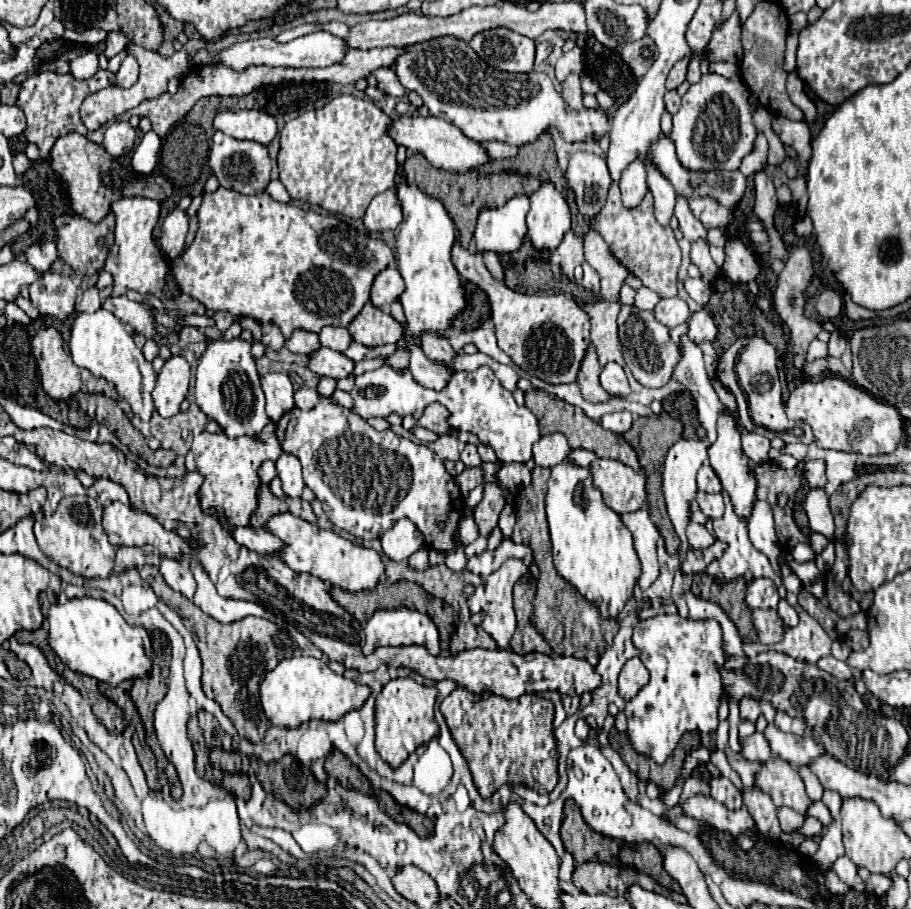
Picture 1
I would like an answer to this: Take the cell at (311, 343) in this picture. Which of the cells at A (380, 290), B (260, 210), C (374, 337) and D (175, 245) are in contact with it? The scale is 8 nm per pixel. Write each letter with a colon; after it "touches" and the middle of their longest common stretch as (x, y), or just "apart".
A: apart
B: touches (302, 330)
C: apart
D: apart

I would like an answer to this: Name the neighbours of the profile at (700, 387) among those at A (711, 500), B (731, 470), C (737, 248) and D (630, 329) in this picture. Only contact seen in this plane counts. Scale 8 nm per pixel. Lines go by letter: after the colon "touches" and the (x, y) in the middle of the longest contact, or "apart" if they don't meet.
A: apart
B: touches (716, 428)
C: apart
D: touches (678, 359)

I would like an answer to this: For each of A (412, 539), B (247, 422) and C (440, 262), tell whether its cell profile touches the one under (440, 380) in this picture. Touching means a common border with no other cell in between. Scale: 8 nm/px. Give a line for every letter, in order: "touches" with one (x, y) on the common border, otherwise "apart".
A: apart
B: apart
C: touches (412, 340)

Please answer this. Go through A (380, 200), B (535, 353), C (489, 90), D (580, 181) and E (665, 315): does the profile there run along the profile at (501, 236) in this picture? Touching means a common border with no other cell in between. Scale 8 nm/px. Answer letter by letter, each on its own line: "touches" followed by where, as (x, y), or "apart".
A: apart
B: touches (476, 251)
C: apart
D: apart
E: apart

